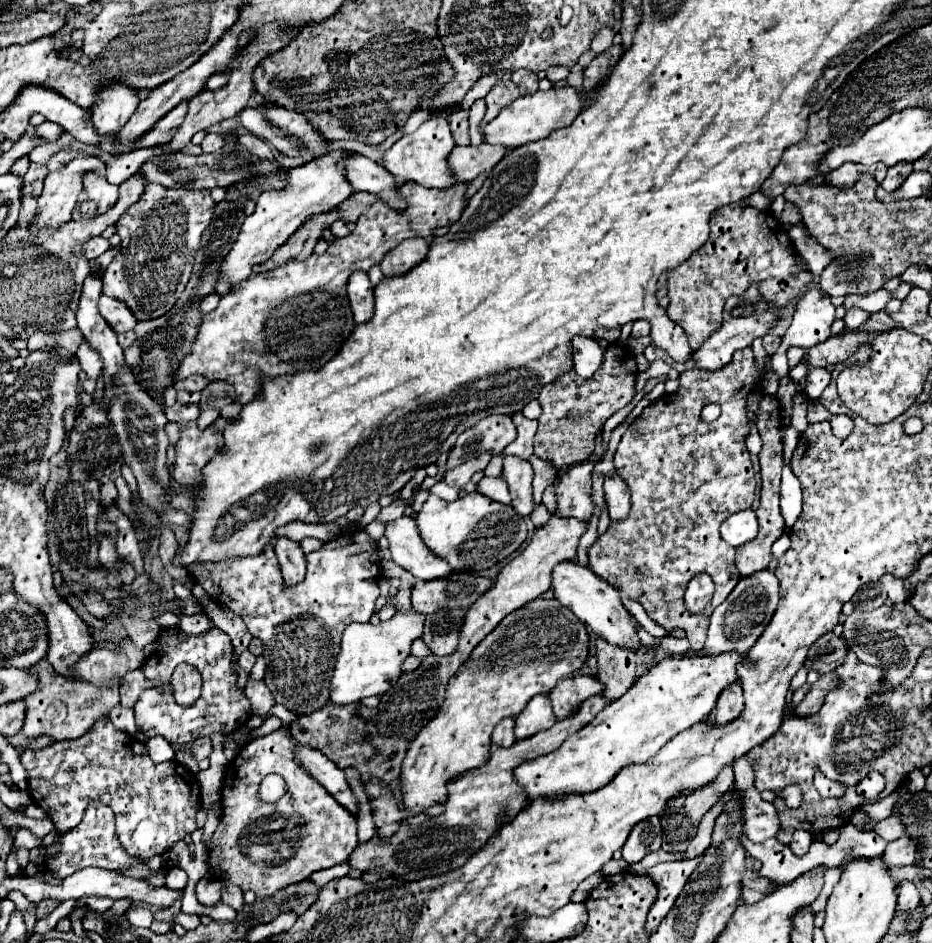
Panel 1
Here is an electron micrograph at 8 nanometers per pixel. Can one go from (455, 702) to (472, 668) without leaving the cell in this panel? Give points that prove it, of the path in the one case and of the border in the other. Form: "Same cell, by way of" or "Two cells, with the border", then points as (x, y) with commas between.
Same cell, by way of (461, 685)

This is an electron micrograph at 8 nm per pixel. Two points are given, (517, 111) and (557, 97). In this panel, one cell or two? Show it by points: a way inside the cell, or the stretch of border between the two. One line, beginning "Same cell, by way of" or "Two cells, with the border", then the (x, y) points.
Same cell, by way of (536, 113)

